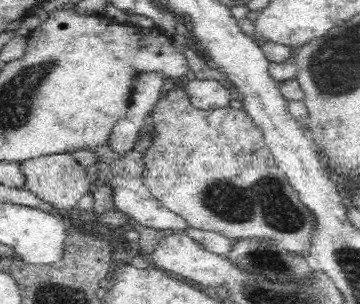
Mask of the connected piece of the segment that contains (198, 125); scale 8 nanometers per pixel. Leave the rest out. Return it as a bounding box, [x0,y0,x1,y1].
[141,87,316,257]

